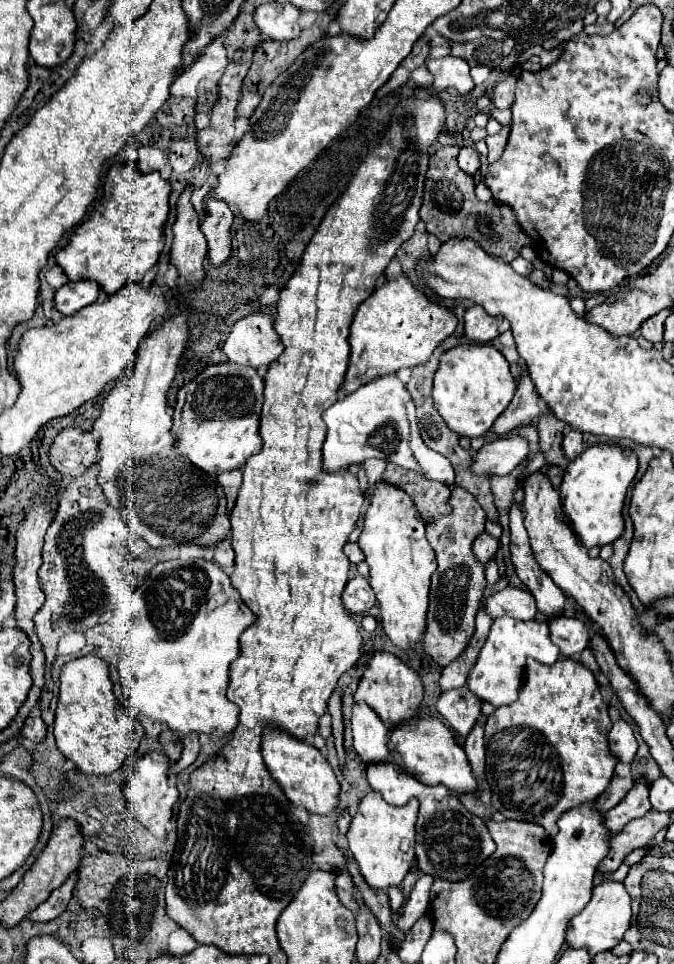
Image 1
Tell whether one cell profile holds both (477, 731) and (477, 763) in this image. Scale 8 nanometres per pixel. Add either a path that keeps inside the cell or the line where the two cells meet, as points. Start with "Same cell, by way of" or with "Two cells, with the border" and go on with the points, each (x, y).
Same cell, by way of (478, 747)

